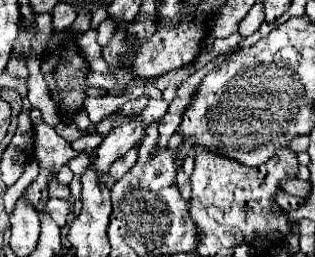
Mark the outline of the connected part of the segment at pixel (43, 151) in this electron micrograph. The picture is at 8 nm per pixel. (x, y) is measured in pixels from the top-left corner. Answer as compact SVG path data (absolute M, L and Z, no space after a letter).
M43 118L35 126L35 158L41 166L39 178L27 188L25 196L31 204L37 204L41 198L41 190L49 184L49 172L59 172L71 158L79 156L79 150L73 150L71 144L61 138L53 126L49 126Z

